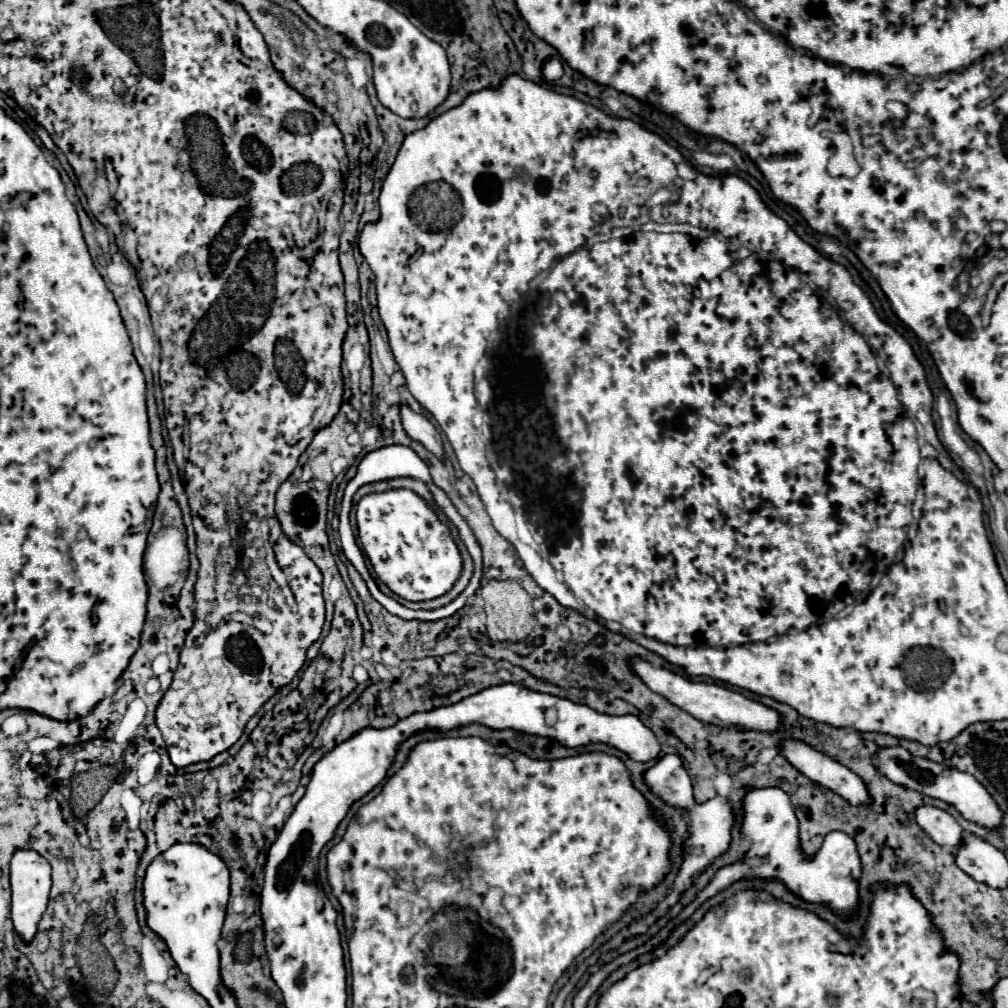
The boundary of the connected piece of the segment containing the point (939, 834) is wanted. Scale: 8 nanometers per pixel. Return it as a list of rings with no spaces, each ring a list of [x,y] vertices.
[[[917,806],[915,820],[923,828],[923,832],[929,834],[939,846],[947,848],[959,846],[963,830],[955,822],[955,818],[945,810],[939,810],[935,806]]]

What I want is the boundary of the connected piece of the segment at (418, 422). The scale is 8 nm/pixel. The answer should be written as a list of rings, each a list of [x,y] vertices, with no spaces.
[[[401,404],[401,424],[409,438],[415,442],[421,442],[429,452],[435,456],[443,456],[443,444],[441,444],[441,434],[435,430],[435,426],[423,416],[411,410],[407,404]]]

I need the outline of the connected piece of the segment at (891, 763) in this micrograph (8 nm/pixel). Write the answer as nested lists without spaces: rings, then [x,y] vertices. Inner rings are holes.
[[[901,746],[879,748],[873,754],[873,762],[875,762],[875,768],[879,770],[879,774],[887,776],[891,782],[901,784],[901,786],[911,788],[911,790],[917,790],[917,792],[927,794],[931,798],[939,798],[939,800],[947,802],[947,804],[955,806],[967,820],[971,820],[975,824],[981,824],[981,826],[987,826],[987,828],[997,828],[1001,824],[1003,814],[1001,814],[999,806],[995,804],[993,796],[967,772],[943,766],[943,764],[933,762],[929,758],[913,756],[909,750],[905,750]]]

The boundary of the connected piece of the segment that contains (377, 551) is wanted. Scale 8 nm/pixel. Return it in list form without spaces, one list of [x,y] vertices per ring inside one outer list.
[[[397,488],[367,494],[357,504],[357,528],[361,546],[381,582],[397,596],[419,602],[443,596],[453,588],[463,570],[461,552],[445,522],[413,490]]]

